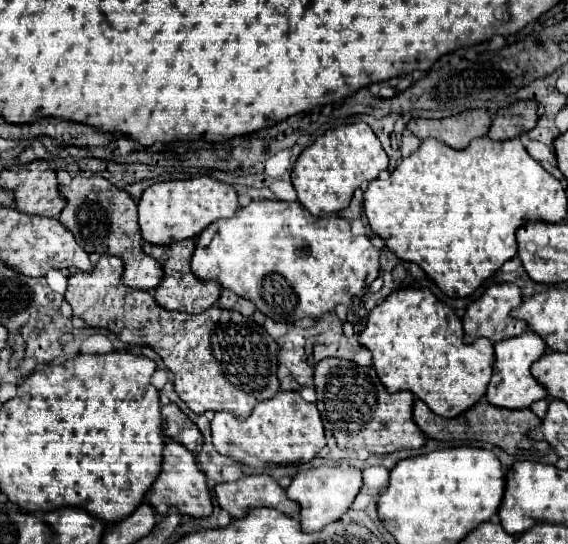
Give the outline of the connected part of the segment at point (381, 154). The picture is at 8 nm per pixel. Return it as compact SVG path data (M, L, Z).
M351 123L329 129L311 147L307 147L295 161L291 181L299 195L299 203L313 217L325 217L347 209L353 191L363 183L377 179L379 173L387 169L387 165L389 157L371 127L367 123Z

